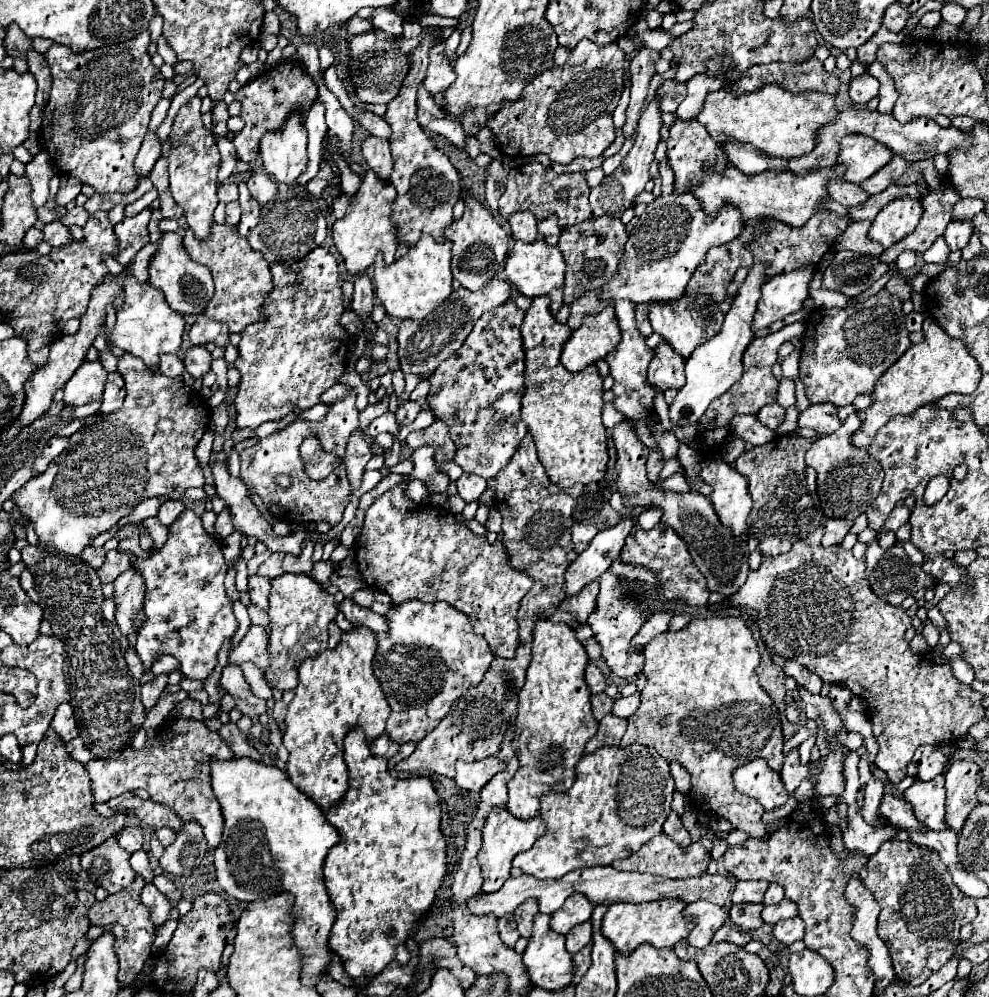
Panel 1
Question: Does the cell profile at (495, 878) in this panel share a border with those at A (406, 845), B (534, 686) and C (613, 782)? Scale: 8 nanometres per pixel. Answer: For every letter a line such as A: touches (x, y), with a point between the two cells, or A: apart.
A: apart
B: touches (518, 816)
C: touches (534, 842)

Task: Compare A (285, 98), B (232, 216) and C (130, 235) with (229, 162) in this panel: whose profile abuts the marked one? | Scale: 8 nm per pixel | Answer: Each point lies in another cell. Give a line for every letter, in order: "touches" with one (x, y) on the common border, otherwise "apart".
A: touches (235, 149)
B: apart
C: apart

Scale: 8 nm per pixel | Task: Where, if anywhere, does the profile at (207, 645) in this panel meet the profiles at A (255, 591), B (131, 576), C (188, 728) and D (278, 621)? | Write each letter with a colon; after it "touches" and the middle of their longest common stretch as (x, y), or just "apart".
A: apart
B: touches (142, 585)
C: apart
D: apart

